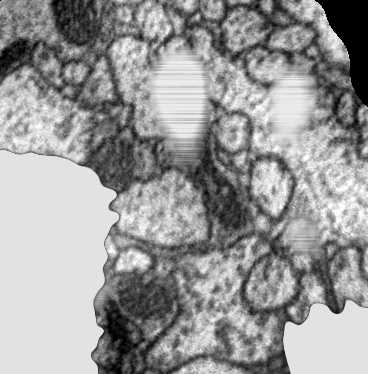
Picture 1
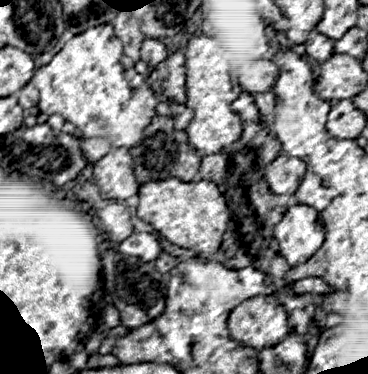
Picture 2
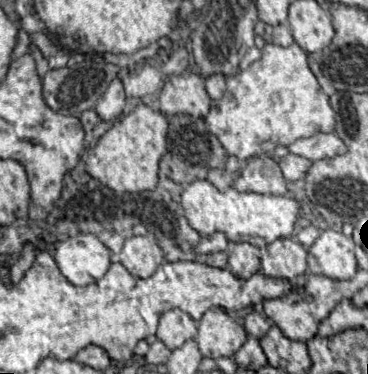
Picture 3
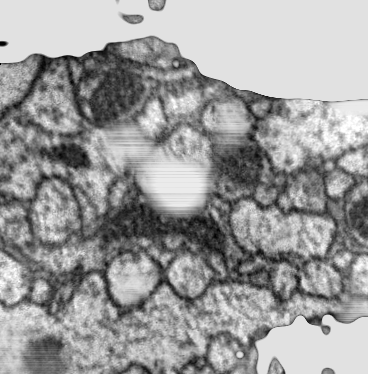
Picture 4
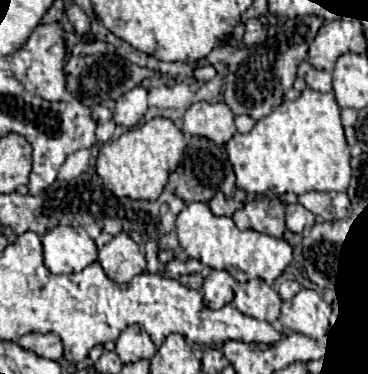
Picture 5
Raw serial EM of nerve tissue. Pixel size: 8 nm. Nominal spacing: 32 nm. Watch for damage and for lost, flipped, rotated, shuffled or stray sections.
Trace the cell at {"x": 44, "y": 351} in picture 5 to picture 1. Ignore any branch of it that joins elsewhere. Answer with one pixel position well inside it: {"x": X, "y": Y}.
{"x": 346, "y": 107}

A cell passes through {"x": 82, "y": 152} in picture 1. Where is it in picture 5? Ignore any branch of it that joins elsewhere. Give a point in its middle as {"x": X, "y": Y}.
{"x": 300, "y": 148}

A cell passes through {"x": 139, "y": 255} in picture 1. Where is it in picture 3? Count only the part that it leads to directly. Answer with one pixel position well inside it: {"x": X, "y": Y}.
{"x": 110, "y": 106}

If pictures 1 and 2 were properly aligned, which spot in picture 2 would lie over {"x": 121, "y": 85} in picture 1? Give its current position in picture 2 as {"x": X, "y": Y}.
{"x": 190, "y": 87}

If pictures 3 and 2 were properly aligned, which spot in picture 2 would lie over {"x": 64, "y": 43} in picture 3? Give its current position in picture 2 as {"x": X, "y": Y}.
{"x": 93, "y": 317}

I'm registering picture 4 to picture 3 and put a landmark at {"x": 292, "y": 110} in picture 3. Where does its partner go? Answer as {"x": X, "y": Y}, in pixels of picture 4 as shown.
{"x": 344, "y": 118}

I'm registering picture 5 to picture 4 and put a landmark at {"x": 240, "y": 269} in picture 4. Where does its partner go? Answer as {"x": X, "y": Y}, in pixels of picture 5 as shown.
{"x": 174, "y": 266}

